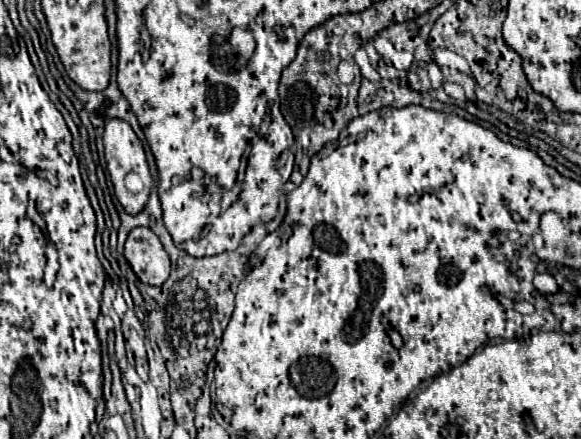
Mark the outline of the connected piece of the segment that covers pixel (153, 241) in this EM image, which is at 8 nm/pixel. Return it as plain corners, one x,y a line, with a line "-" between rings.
135,227
127,235
125,259
133,267
135,275
147,285
163,285
169,277
169,255
149,227

